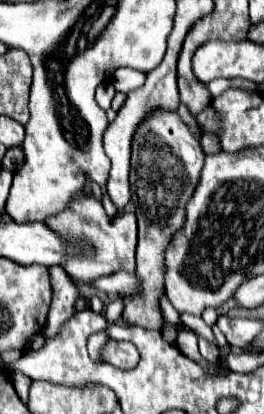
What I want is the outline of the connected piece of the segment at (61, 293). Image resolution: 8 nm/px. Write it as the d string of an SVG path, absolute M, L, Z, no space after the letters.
M60 266L50 268L50 282L52 282L52 306L48 312L44 336L54 336L60 330L60 326L76 312L74 302L78 298L76 286Z

